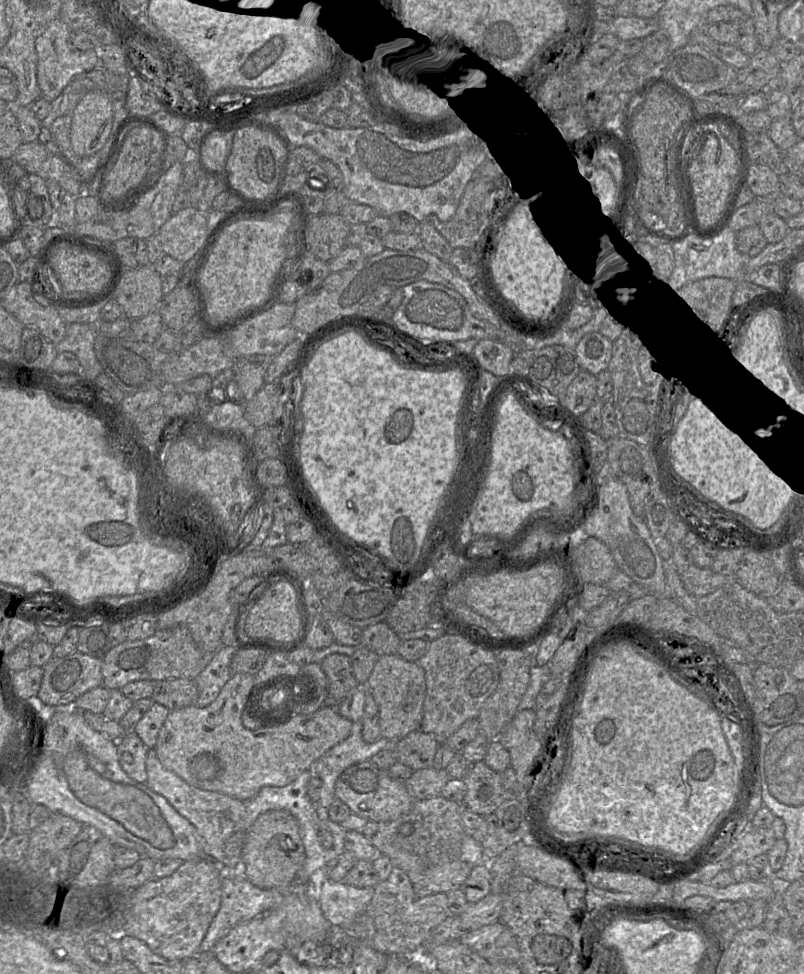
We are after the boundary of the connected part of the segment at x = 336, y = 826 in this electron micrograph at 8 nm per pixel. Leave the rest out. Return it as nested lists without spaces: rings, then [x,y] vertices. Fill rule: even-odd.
[[[361,722],[353,723],[350,735],[342,742],[336,744],[335,746],[327,750],[313,764],[313,775],[317,775],[318,777],[320,777],[322,781],[320,798],[318,802],[314,804],[316,805],[316,810],[317,810],[320,821],[322,822],[323,825],[325,825],[330,830],[334,838],[332,850],[335,851],[335,854],[333,855],[333,857],[329,859],[329,861],[336,858],[337,856],[341,855],[342,853],[346,851],[345,837],[346,837],[347,830],[344,827],[342,827],[340,823],[332,821],[328,815],[328,809],[331,803],[335,799],[335,783],[337,778],[346,768],[356,763],[370,760],[379,751],[382,751],[384,749],[394,749],[395,751],[395,742],[396,741],[391,741],[384,737],[381,737],[378,741],[374,743],[367,743],[363,740],[363,737],[361,734]]]

